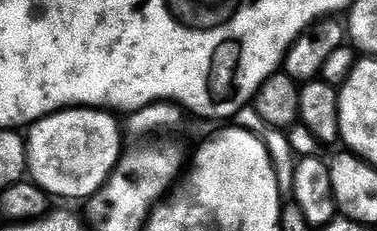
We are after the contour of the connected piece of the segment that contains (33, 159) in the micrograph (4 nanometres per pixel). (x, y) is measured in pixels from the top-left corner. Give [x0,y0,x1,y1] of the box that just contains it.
[26,108,121,201]

